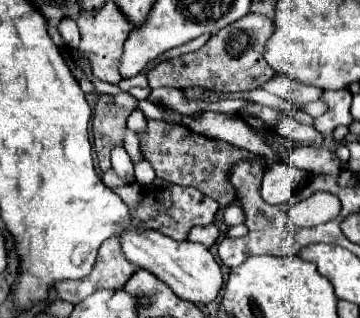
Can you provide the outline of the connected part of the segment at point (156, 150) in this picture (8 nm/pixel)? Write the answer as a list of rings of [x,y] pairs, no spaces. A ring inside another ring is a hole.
[[[148,120],[148,136],[140,142],[140,150],[144,160],[148,160],[158,178],[164,178],[172,184],[180,186],[194,186],[206,196],[214,198],[220,206],[228,206],[234,202],[234,188],[228,184],[230,166],[242,158],[250,158],[252,152],[240,150],[224,140],[208,138],[204,134],[196,134],[180,124],[168,124],[164,120]]]

